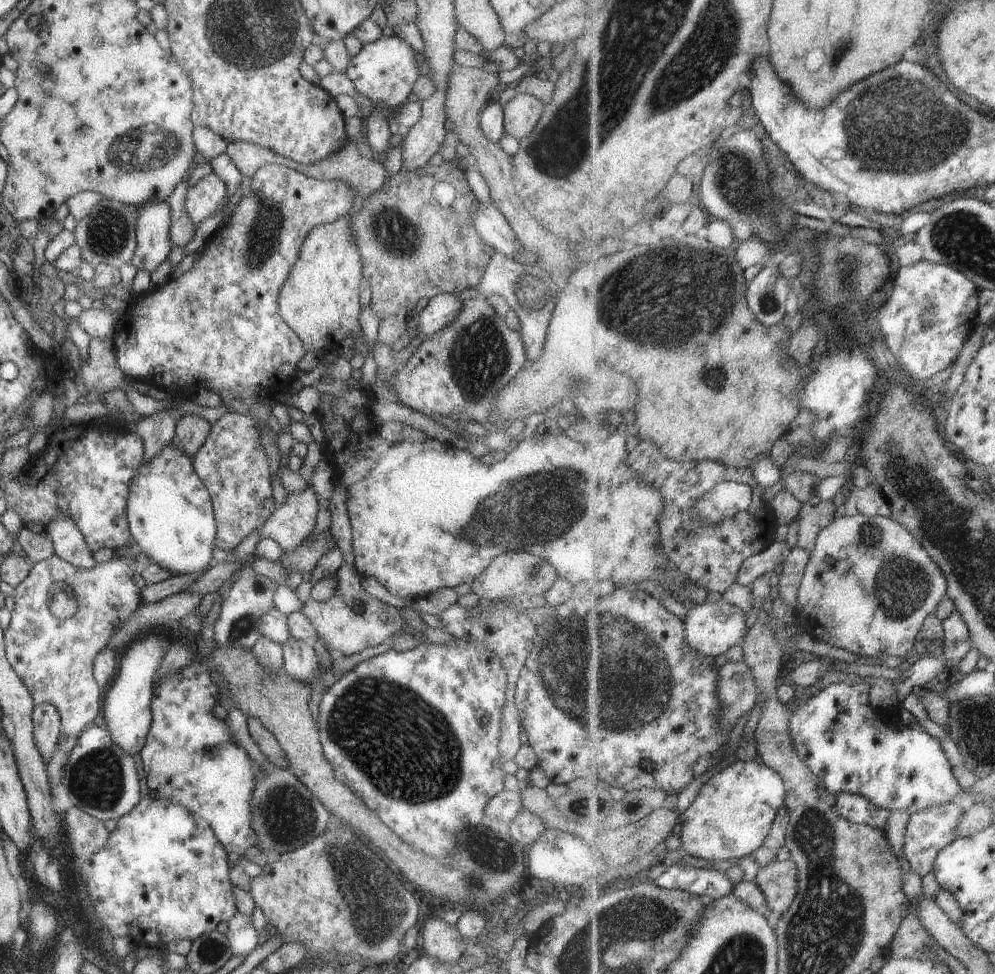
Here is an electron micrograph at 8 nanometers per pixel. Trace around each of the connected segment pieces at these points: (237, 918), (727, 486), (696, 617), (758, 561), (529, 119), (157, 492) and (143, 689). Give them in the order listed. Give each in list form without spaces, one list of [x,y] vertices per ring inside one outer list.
[[[235,912],[231,920],[227,920],[227,931],[224,936],[229,944],[231,956],[243,956],[244,958],[256,948],[258,936],[253,928],[252,916],[245,916],[241,912]]]
[[[735,480],[726,481],[703,494],[697,510],[705,520],[719,524],[727,518],[735,518],[735,514],[742,513],[743,510],[749,510],[753,504],[752,498],[749,486]]]
[[[724,599],[718,602],[705,602],[703,605],[690,604],[685,620],[685,638],[687,644],[699,656],[714,658],[719,654],[725,654],[731,646],[742,645],[743,639],[748,633],[748,618],[745,618],[743,610],[729,604]]]
[[[773,542],[771,548],[765,552],[751,556],[739,570],[737,582],[743,586],[750,586],[761,576],[773,572],[775,566],[783,564],[787,556],[791,554],[792,549],[787,546],[786,542]]]
[[[517,93],[502,108],[504,134],[509,134],[517,140],[527,136],[539,120],[543,105],[531,95]]]
[[[171,443],[136,469],[128,485],[125,514],[132,542],[151,564],[165,569],[171,576],[203,572],[214,563],[212,551],[215,548],[216,525],[210,495],[193,472],[192,458],[187,458],[179,448],[173,448]]]
[[[159,630],[154,636],[149,634],[145,638],[135,639],[127,652],[123,654],[117,670],[117,678],[113,680],[113,686],[109,688],[103,700],[103,719],[107,725],[106,730],[111,740],[125,750],[125,754],[134,756],[139,753],[145,744],[145,736],[150,726],[149,704],[152,696],[151,680],[155,676],[155,670],[159,668],[159,662],[166,652],[166,642],[159,635]]]

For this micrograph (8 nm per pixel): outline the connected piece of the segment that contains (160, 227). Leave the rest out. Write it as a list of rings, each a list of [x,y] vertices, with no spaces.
[[[147,201],[135,208],[136,247],[129,264],[152,272],[163,262],[171,247],[169,238],[170,208],[166,201]]]

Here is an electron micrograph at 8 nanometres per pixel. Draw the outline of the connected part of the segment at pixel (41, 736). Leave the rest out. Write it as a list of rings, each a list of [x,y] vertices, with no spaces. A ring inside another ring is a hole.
[[[43,702],[34,706],[31,720],[33,720],[33,738],[37,744],[37,750],[47,765],[57,747],[59,737],[60,719],[57,710],[49,702]]]

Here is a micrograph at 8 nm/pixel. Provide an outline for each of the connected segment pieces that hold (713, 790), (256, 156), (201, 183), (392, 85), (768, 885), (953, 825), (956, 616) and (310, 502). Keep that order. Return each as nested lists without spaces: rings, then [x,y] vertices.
[[[757,759],[733,761],[702,786],[672,834],[680,834],[680,847],[691,859],[715,862],[751,857],[770,837],[775,818],[786,806],[786,800],[786,783],[779,772]]]
[[[247,141],[228,142],[224,150],[233,161],[242,176],[250,177],[260,166],[264,164],[289,166],[295,168],[295,162],[281,158],[276,152],[248,143]]]
[[[213,171],[187,188],[185,195],[185,210],[194,224],[194,228],[201,222],[213,222],[215,210],[226,202],[225,183]]]
[[[379,35],[370,43],[362,44],[361,50],[355,56],[349,57],[344,73],[358,94],[370,100],[386,103],[388,106],[397,106],[412,98],[412,84],[420,75],[419,66],[413,58],[415,54],[411,46],[397,35]]]
[[[790,858],[788,861],[775,861],[765,868],[759,868],[754,878],[763,890],[771,910],[781,916],[789,910],[797,896],[797,864]]]
[[[945,803],[914,812],[913,816],[909,818],[903,837],[902,856],[908,861],[906,867],[915,871],[919,876],[927,876],[934,872],[938,854],[955,839],[961,837],[956,835],[956,831],[962,822],[965,807],[958,803]]]
[[[958,610],[942,623],[945,633],[944,657],[949,667],[957,666],[963,658],[967,658],[967,652],[974,648],[969,627]]]
[[[310,485],[301,492],[287,494],[285,501],[258,529],[260,539],[275,541],[281,553],[293,552],[314,530],[317,500]]]

